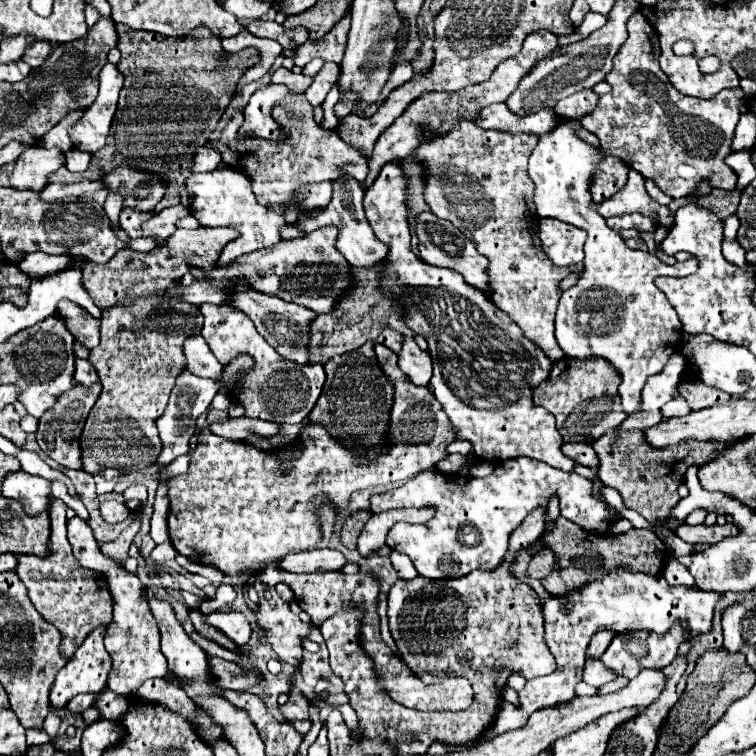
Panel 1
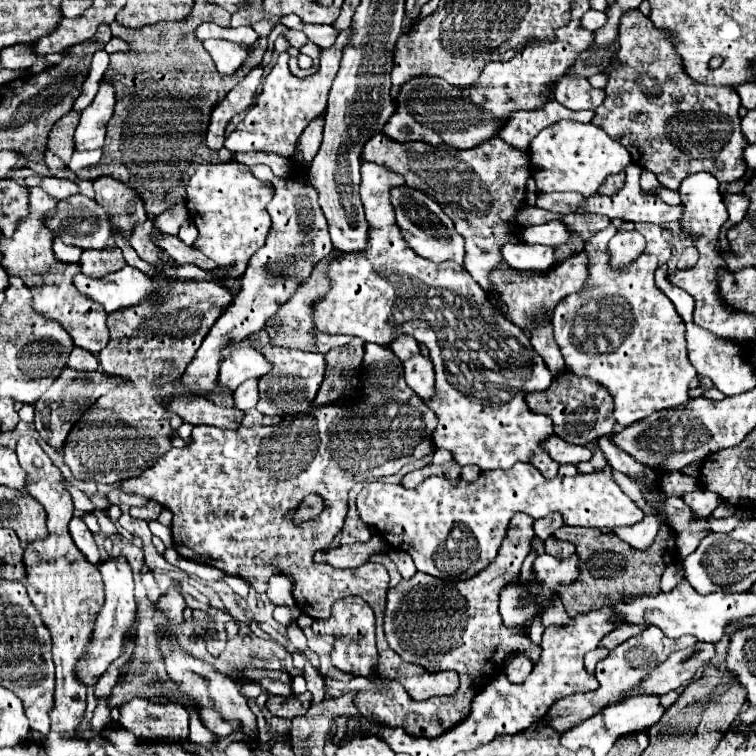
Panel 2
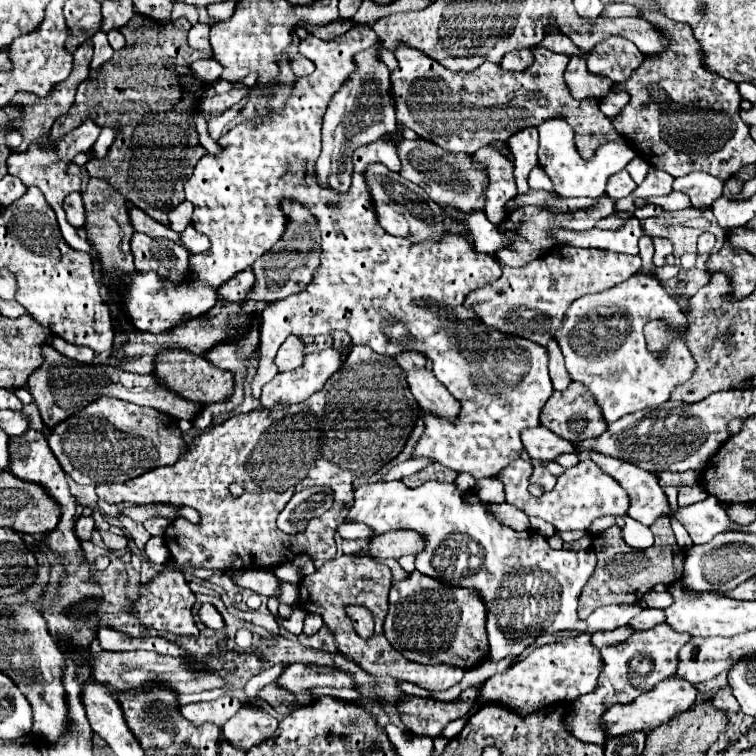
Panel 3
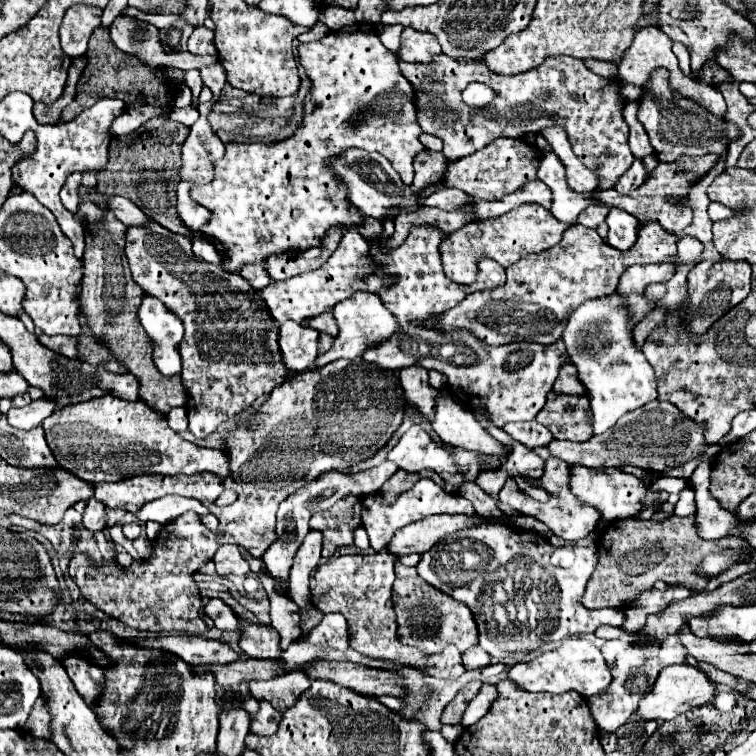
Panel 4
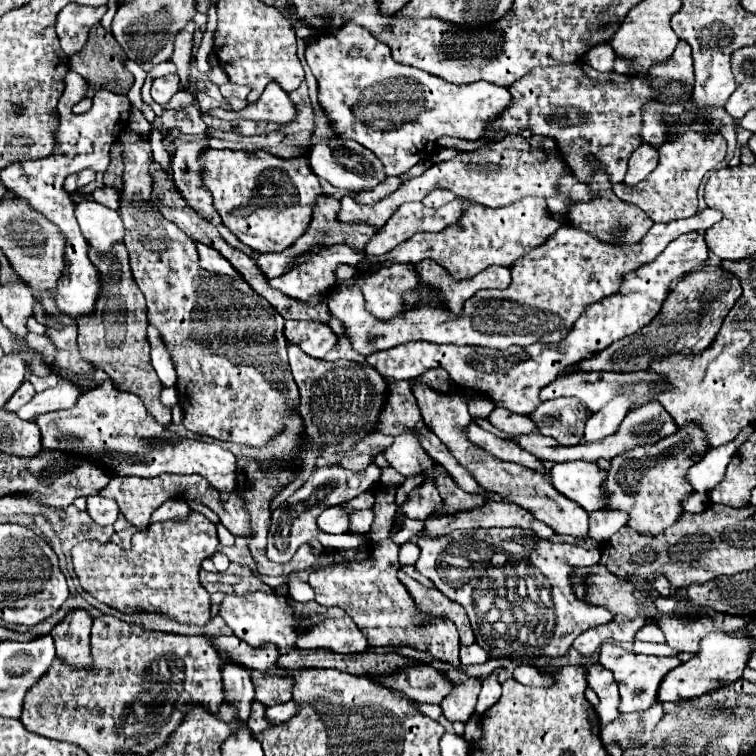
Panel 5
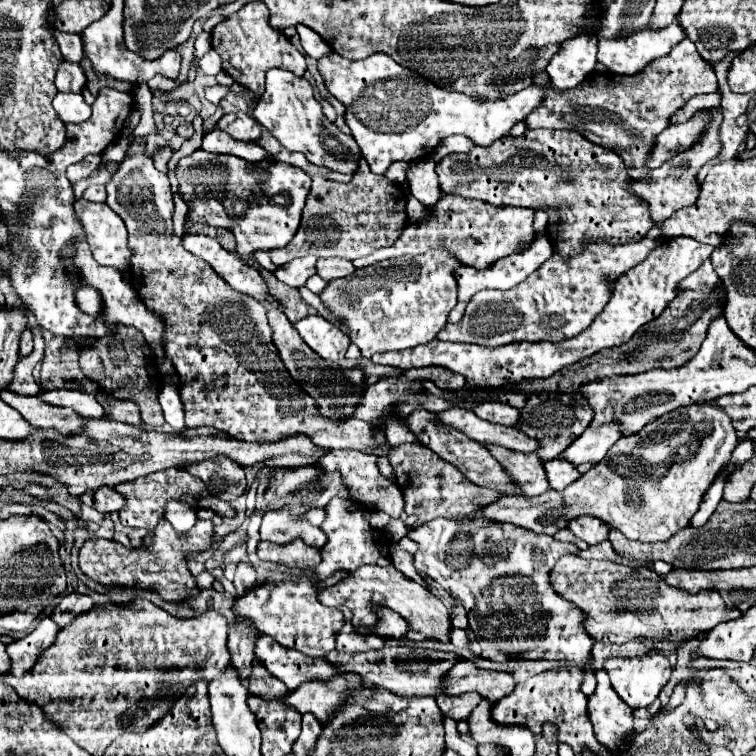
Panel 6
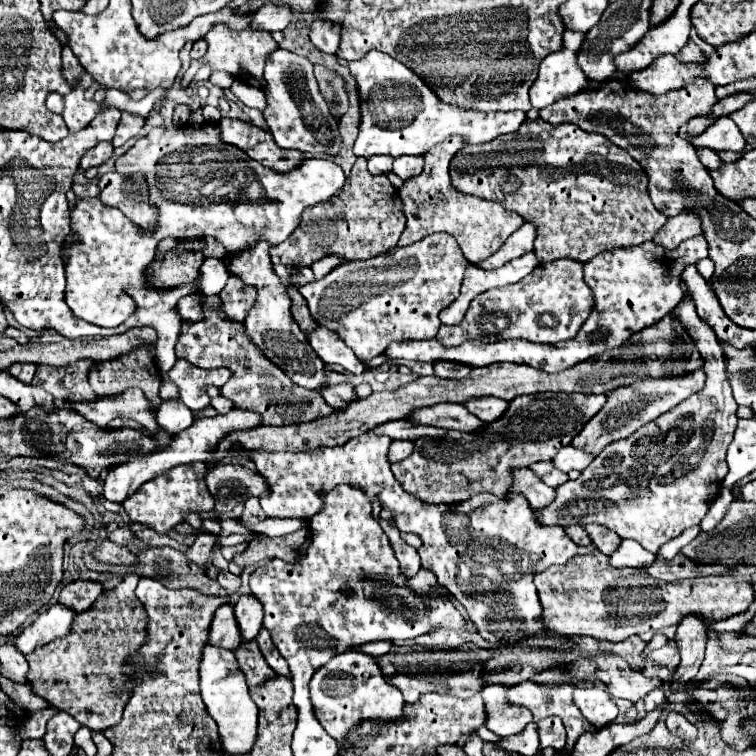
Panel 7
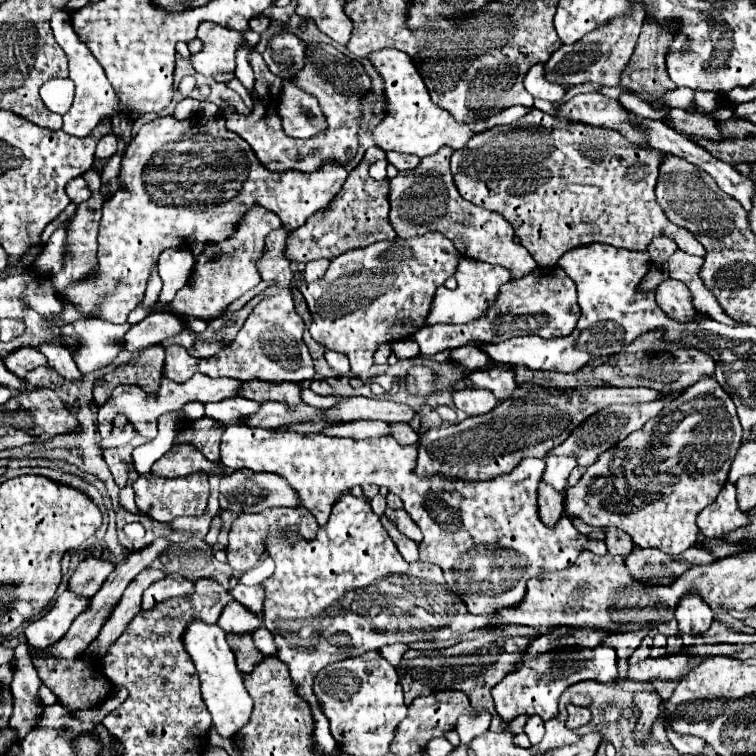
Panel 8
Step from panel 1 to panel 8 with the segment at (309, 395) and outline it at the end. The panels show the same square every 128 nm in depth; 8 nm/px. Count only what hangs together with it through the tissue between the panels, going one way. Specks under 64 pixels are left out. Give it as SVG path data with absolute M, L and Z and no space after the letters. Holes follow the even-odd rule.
M558 266L534 268L528 276L510 280L502 284L498 300L494 300L490 314L486 318L456 326L456 324L434 324L424 326L412 340L420 344L420 354L434 356L444 350L460 348L468 342L504 342L514 336L540 336L540 338L560 338L568 336L578 322L580 306L576 302L576 284Z

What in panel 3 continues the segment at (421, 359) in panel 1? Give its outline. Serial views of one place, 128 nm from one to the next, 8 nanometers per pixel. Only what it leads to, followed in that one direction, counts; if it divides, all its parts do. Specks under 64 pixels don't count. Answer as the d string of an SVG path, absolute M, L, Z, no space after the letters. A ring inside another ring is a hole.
M414 368L406 374L410 390L422 410L436 410L438 414L454 420L458 416L458 400L440 384L432 370L428 368Z

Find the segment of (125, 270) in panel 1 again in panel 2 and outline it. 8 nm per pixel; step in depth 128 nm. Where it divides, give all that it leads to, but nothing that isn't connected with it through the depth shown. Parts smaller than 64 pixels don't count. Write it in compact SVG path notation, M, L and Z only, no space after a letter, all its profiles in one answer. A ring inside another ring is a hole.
M108 246L106 250L84 250L80 256L80 268L90 278L104 278L110 272L116 272L126 266L122 250Z

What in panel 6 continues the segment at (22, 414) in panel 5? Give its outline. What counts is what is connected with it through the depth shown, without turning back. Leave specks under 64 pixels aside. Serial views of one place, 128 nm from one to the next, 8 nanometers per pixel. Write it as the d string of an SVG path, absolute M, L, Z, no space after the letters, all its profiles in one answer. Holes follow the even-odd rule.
M48 390L42 392L40 398L46 404L54 404L54 406L68 406L72 410L76 410L78 414L82 414L84 418L102 418L104 416L104 408L102 404L86 392L78 392L78 390Z

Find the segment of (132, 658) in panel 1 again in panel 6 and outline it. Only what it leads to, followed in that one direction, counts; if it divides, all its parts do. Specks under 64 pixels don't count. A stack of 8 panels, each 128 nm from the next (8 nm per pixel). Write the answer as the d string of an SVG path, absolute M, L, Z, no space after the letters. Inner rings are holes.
M100 488L94 492L94 510L98 510L100 514L118 512L124 504L124 496L120 496L114 488Z

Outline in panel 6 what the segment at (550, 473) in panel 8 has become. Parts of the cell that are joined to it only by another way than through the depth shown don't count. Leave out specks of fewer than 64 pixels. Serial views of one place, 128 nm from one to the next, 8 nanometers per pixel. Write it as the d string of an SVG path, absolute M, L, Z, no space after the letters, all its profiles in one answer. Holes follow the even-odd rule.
M610 422L600 428L586 428L586 432L566 448L566 460L576 466L584 462L598 462L620 438L622 428L618 428L618 422Z

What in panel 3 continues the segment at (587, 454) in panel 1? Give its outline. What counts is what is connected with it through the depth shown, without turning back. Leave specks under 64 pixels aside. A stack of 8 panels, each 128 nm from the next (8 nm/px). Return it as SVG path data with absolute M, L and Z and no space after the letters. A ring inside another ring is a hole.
M544 426L524 430L522 432L522 444L532 458L544 460L544 462L556 460L560 454L576 454L578 452L574 448L574 444L566 442L564 438L556 436L554 432L550 432Z

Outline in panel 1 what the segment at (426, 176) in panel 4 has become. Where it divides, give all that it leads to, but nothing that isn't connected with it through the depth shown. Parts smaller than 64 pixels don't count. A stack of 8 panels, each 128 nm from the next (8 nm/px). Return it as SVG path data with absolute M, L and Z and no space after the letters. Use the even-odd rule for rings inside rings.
M278 68L270 82L274 84L286 84L290 88L290 100L282 100L280 106L274 106L274 120L286 128L286 138L284 142L272 142L272 140L262 140L260 136L238 136L238 128L242 126L242 110L236 110L222 130L218 140L212 140L214 148L222 154L222 160L234 168L242 170L250 182L252 190L262 206L276 206L280 204L284 208L284 218L292 224L300 216L300 202L296 202L296 194L300 186L304 184L314 184L314 182L324 182L324 180L334 180L334 176L340 176L346 172L346 176L354 176L360 184L366 180L368 172L368 160L362 152L356 148L346 146L342 140L338 140L334 130L322 130L314 118L312 118L312 104L304 98L304 90L312 84L312 78L304 74L294 74L292 70ZM288 112L294 112L296 116L288 116ZM462 120L458 128L452 128L446 136L422 144L416 156L428 170L424 196L430 210L438 218L452 222L474 242L478 252L490 260L488 276L494 288L490 300L504 310L522 328L524 336L538 344L552 362L558 362L564 358L554 336L554 314L560 300L558 284L568 274L582 276L582 262L560 268L542 250L538 216L534 212L534 182L526 172L534 144L538 144L538 136L530 136L530 132L510 136L510 132L484 130L470 120ZM448 162L458 166L444 168Z

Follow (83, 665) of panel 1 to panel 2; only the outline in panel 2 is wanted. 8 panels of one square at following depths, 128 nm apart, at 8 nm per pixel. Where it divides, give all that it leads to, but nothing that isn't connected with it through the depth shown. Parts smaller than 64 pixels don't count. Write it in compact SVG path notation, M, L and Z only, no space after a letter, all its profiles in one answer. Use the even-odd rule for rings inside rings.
M124 554L110 556L98 568L100 568L100 574L102 574L104 586L106 586L106 604L102 606L102 610L96 618L96 628L92 632L90 646L86 646L82 660L78 660L78 680L82 680L82 684L86 684L86 686L96 684L96 680L106 672L106 668L120 656L124 634L130 628L132 618L134 618L134 610L136 610L134 580L132 580L132 570L130 570L126 556Z

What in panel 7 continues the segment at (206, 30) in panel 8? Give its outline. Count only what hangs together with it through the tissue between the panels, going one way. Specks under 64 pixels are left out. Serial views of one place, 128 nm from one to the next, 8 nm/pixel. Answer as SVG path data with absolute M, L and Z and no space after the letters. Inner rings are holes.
M216 24L206 36L204 40L208 42L208 52L206 56L200 60L200 62L194 62L182 76L182 86L188 86L188 82L192 80L194 72L198 70L198 66L202 62L208 62L212 66L212 70L226 70L228 74L232 74L236 80L242 80L242 82L248 82L250 86L254 88L264 88L264 64L266 64L266 56L270 52L274 52L278 48L276 40L268 34L268 32L262 32L262 30L256 30L252 26L248 26L246 30L230 30L226 28L226 24ZM220 120L220 140L224 144L232 144L248 154L248 158L260 162L266 168L272 170L292 170L298 164L302 164L298 150L284 150L278 148L274 138L268 130L256 128L254 124L238 122L238 120Z

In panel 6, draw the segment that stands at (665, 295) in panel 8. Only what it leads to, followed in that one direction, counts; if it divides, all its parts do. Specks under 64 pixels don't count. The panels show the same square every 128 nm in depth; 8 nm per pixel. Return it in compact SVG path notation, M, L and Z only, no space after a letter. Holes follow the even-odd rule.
M690 404L684 408L676 408L674 412L652 420L640 432L620 438L610 448L606 458L602 458L592 470L588 470L580 480L572 482L568 488L560 492L546 490L542 496L534 496L530 500L526 500L526 496L500 496L494 504L488 504L482 510L482 516L486 516L486 520L512 522L514 526L552 536L558 530L566 528L572 518L588 514L620 530L630 540L664 542L690 524L694 512L702 502L704 492L716 480L716 476L720 476L722 468L730 462L736 442L738 436L732 428L732 420L716 404Z

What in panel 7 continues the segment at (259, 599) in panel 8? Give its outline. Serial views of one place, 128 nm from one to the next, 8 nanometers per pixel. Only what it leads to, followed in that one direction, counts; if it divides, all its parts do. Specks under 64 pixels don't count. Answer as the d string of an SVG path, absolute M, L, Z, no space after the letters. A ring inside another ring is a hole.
M242 596L234 606L242 642L252 642L262 628L262 604L254 596Z

